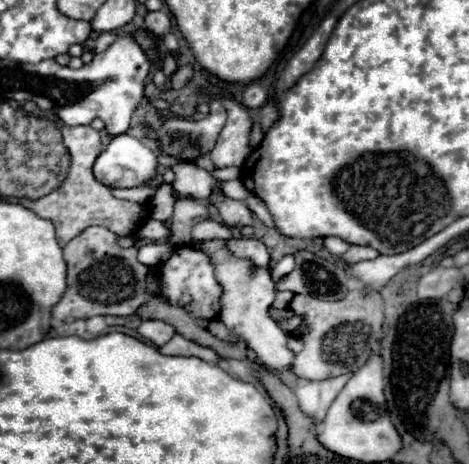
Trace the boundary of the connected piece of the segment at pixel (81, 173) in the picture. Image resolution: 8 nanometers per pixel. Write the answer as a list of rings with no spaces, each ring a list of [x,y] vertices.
[[[60,123],[60,131],[62,131],[62,137],[64,137],[64,145],[68,147],[70,157],[72,157],[70,173],[68,173],[66,181],[62,183],[62,187],[58,187],[56,191],[52,191],[50,195],[46,195],[38,201],[28,201],[28,209],[32,209],[38,217],[50,219],[54,223],[60,247],[64,247],[68,241],[72,241],[78,233],[82,233],[90,225],[106,227],[112,233],[116,233],[118,237],[136,233],[138,227],[150,217],[148,205],[114,199],[110,189],[106,185],[98,183],[96,177],[92,175],[92,167],[94,167],[94,163],[96,163],[96,159],[102,151],[100,133],[96,129],[92,129],[90,125],[68,127],[64,123]]]

